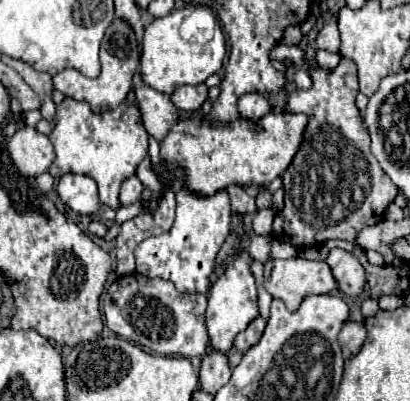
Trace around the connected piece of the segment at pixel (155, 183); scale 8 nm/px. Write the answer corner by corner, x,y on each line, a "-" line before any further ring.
146,157
146,159
140,163
136,175
138,175
138,179
142,181
144,187
150,187
152,191
158,193
158,201
152,205
152,213
146,211
146,213
142,213
142,215
138,215
136,219
130,219
128,223
122,223
122,225
120,225
120,233
118,233
118,237
116,237
116,263
118,263
118,265
116,265
116,273
118,273
118,277
128,275
128,273
134,273
134,267
136,267
136,263
134,263
134,247
136,247
140,241
168,231
168,229
172,227
172,223
174,223
174,207
176,207
174,193
172,193
172,183
174,183
174,179
168,181
168,183
162,183
162,181
150,171
150,157

